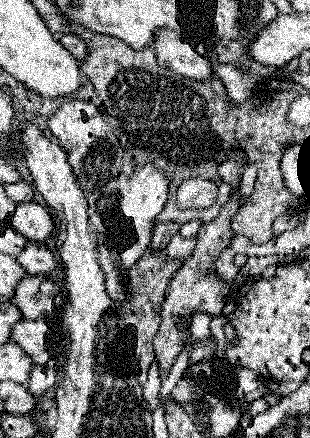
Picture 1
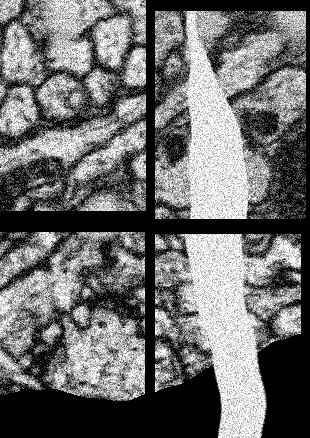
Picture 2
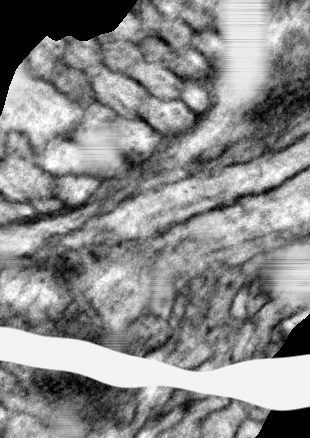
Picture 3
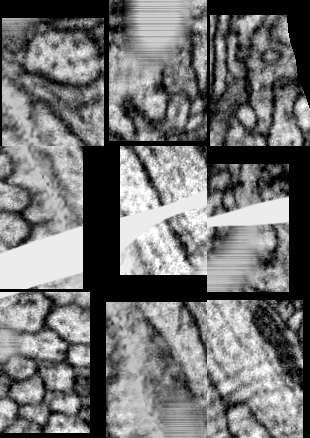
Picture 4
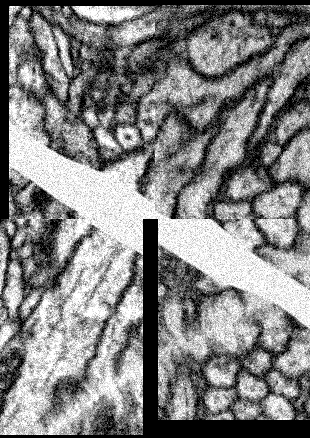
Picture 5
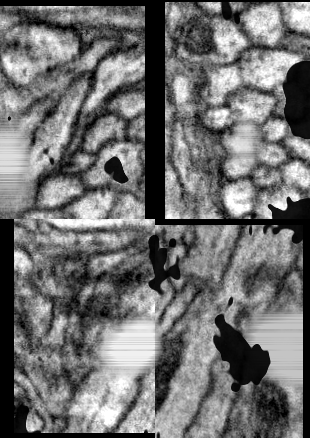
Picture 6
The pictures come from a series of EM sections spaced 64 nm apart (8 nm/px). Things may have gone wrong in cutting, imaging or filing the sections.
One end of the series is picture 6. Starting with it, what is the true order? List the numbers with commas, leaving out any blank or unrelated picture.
6, 5, 4, 3, 2, 1

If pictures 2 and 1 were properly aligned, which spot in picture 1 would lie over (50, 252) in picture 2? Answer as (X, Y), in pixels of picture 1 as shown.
(169, 354)

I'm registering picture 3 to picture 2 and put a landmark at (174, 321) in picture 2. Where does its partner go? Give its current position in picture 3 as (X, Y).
(252, 330)

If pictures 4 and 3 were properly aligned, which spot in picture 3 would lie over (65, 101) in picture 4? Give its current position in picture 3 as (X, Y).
(51, 270)

